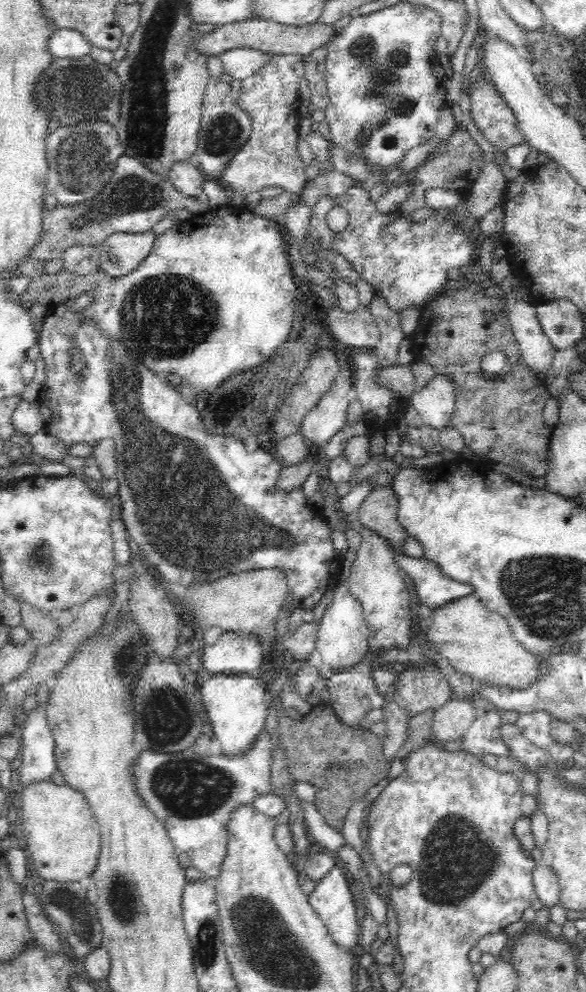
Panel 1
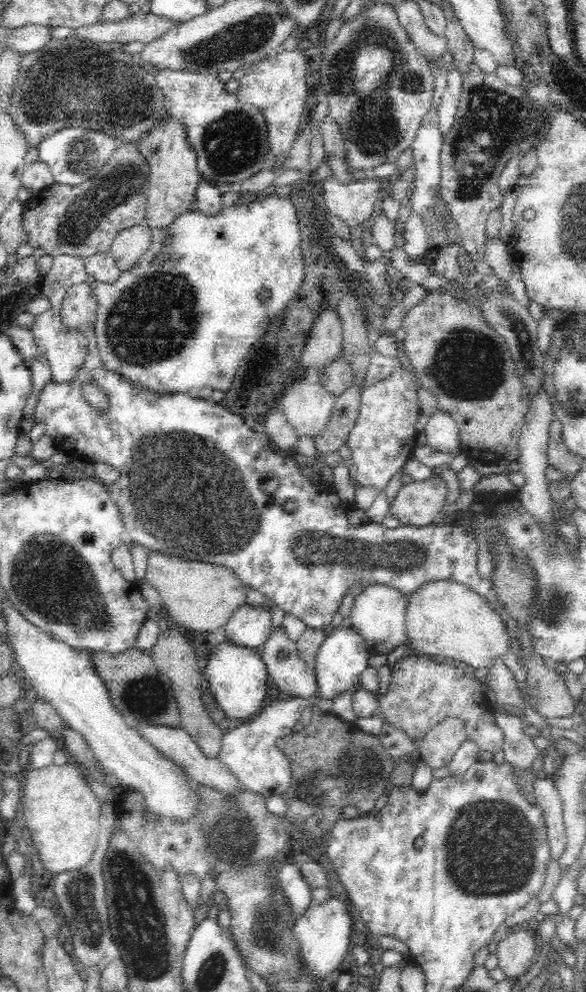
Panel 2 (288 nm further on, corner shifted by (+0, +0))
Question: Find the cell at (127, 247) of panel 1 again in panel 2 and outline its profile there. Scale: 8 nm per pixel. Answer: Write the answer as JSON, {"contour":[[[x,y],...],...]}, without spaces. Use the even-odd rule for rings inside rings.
{"contour":[[[148,224],[132,226],[116,236],[108,254],[116,260],[122,272],[128,272],[148,252],[150,244],[152,244],[152,228]]]}

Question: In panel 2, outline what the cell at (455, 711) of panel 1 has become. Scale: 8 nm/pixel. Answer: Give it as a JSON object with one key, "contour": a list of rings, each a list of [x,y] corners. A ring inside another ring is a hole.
{"contour":[[[446,718],[418,742],[418,754],[422,762],[432,770],[438,770],[442,766],[450,766],[464,740],[468,740],[464,722],[458,718]]]}

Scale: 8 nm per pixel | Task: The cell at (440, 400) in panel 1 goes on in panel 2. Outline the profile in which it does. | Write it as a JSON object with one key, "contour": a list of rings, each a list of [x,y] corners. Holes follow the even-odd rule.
{"contour":[[[436,410],[430,416],[424,430],[426,430],[426,440],[430,448],[440,450],[442,454],[452,454],[452,456],[460,454],[460,444],[462,444],[460,430],[458,430],[456,420],[450,414]]]}

